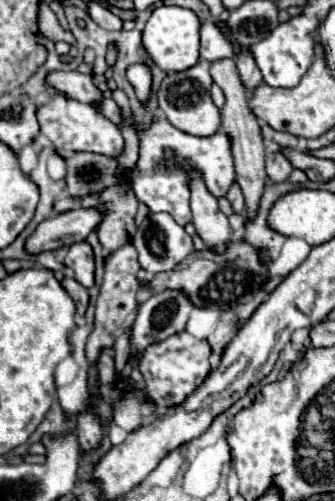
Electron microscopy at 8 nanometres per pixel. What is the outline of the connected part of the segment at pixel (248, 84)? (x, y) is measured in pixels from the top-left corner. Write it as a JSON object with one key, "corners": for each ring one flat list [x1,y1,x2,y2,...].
{"corners":[[245,48,239,52,239,56,235,58,235,62,237,62,237,70,239,70,239,76,241,76,241,82,243,82,245,90,249,94,253,94,253,90,263,82,259,68,255,66,251,54,245,52]]}

